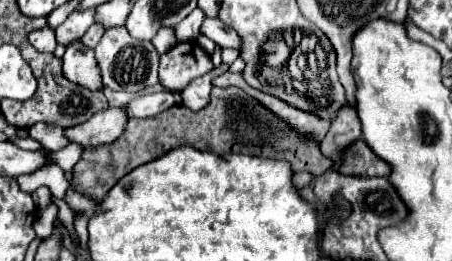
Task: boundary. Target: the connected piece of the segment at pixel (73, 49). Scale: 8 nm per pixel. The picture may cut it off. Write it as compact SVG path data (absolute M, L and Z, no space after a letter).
M73 41L63 55L63 75L83 87L95 91L101 89L101 75L93 55L93 49L85 47L81 41Z

